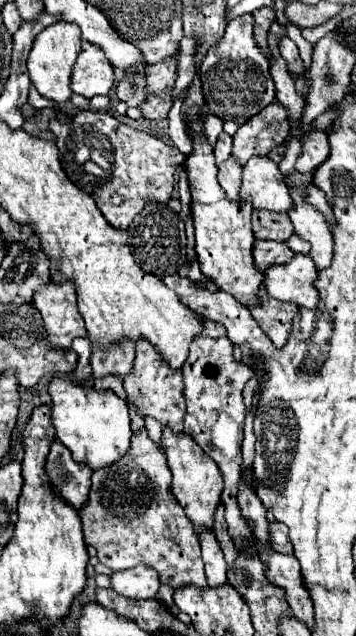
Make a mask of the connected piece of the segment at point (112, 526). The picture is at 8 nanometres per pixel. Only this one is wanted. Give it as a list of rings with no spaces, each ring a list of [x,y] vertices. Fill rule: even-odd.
[[[146,430],[132,436],[128,454],[108,468],[92,474],[88,506],[80,512],[84,542],[98,550],[98,562],[110,570],[128,570],[144,564],[158,572],[160,582],[172,590],[196,584],[206,588],[200,542],[182,506],[170,492],[172,474],[166,456],[154,446]]]

